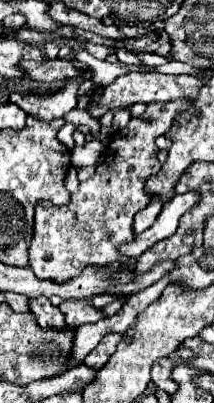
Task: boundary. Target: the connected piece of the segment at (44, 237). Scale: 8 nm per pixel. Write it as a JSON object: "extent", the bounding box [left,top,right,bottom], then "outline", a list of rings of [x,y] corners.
{"extent":[28,99,190,283],"outline":[[[190,99],[150,103],[144,115],[132,119],[110,139],[110,157],[96,167],[94,177],[80,183],[80,189],[70,195],[68,205],[58,207],[50,201],[36,203],[34,237],[28,247],[36,277],[62,283],[82,273],[86,265],[124,261],[118,247],[134,241],[134,215],[150,203],[150,197],[144,191],[146,179],[160,171],[160,161],[156,159],[158,147],[154,141],[170,131],[174,117],[186,105],[190,105]]]}

